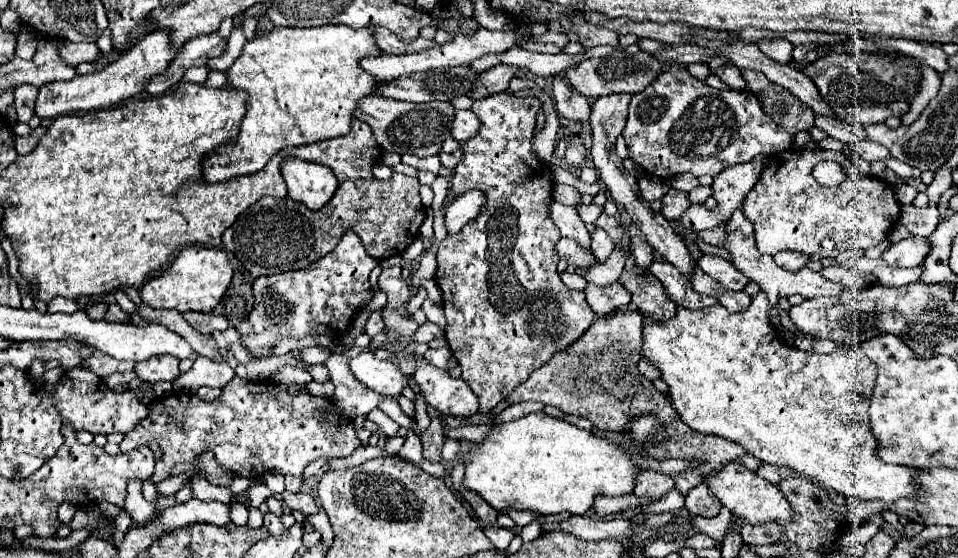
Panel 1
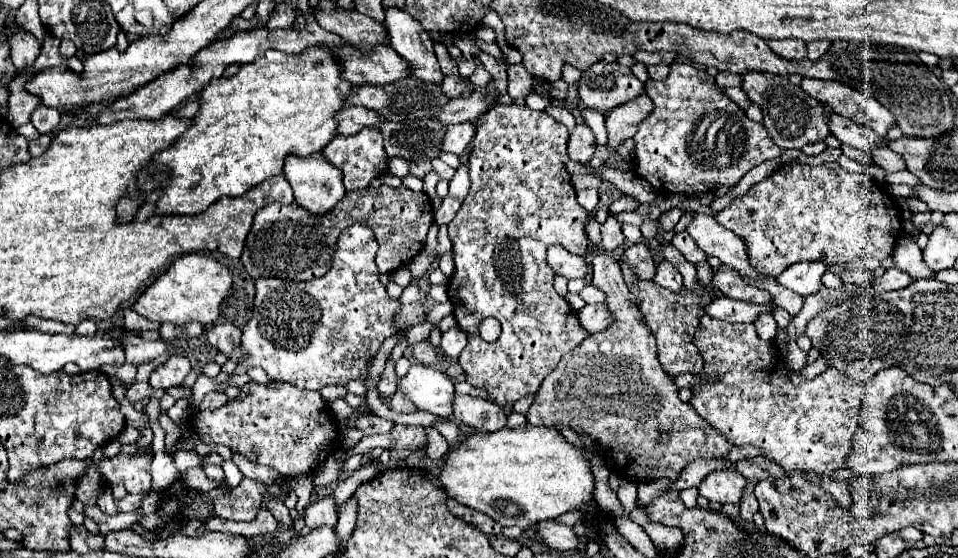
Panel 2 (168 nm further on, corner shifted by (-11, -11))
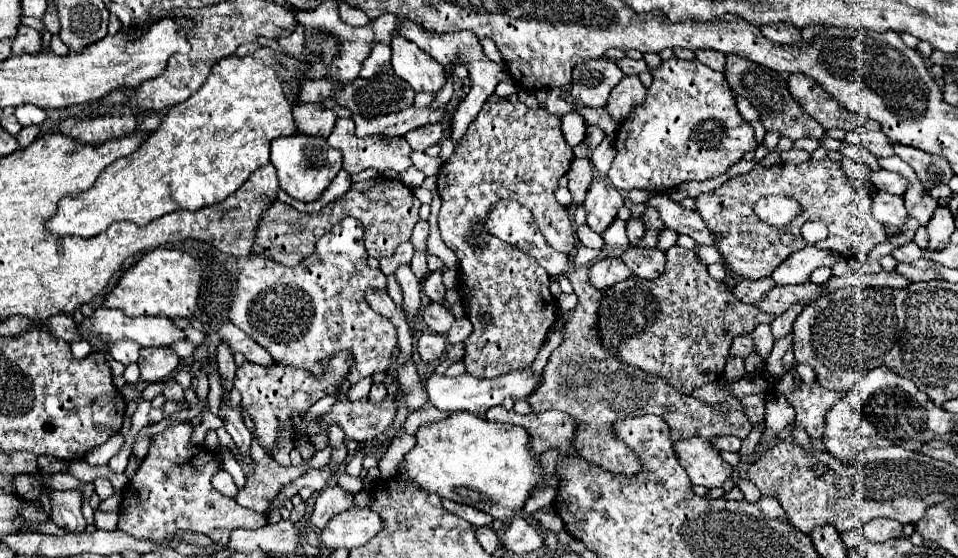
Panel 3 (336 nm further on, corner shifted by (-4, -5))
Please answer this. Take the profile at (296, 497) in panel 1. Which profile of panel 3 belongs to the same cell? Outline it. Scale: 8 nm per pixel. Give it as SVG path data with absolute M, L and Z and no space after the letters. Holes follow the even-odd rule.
M327 486L323 492L319 492L315 500L315 508L311 514L311 526L317 530L323 530L333 516L349 510L351 506L353 506L353 494L345 492L339 486Z

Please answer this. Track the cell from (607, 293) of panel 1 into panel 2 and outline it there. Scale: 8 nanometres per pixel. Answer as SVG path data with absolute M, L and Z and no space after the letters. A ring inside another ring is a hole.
M604 302L602 304L586 304L582 310L578 310L578 316L588 332L606 330L614 322L614 316Z

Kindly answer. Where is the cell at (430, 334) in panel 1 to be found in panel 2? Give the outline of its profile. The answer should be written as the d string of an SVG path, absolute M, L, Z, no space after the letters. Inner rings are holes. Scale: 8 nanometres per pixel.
M454 326L454 328L450 328L448 332L442 334L440 348L446 356L460 356L464 346L466 346L466 334L458 326Z

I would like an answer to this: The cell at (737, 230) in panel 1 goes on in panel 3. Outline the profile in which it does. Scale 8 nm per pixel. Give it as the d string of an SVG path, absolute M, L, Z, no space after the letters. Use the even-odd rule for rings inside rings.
M651 194L645 206L655 208L659 212L659 216L665 222L665 228L675 230L677 234L687 234L697 244L713 246L715 238L711 238L711 232L699 218L699 214L695 214L695 210L685 210L677 202L673 202L669 196L663 196L663 194Z

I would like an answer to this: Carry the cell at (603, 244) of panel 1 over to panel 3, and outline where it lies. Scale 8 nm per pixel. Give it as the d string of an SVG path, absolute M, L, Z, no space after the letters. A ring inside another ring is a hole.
M593 180L583 208L587 210L587 226L599 234L605 232L605 228L615 220L617 210L623 206L623 196L617 188L603 180Z

